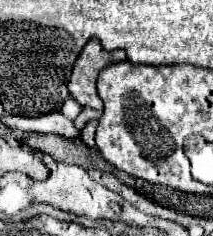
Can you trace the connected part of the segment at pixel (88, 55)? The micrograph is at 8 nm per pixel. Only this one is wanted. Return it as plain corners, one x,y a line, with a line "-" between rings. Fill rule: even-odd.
90,39
74,63
74,69
68,81
70,95
82,107
92,107
96,111
102,111
104,105
96,93
98,73
110,63
120,63
120,61
126,61
126,53
122,49
106,51
98,39

